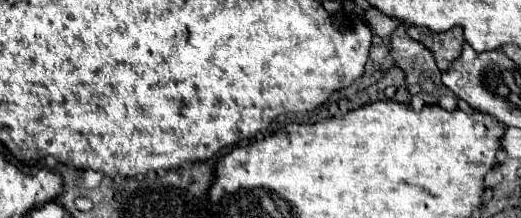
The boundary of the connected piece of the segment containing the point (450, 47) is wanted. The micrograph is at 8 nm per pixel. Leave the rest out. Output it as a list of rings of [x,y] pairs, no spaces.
[[[406,26],[406,30],[414,40],[418,40],[426,48],[430,48],[430,52],[434,54],[436,64],[442,72],[456,60],[456,56],[460,56],[460,48],[464,46],[462,28],[450,28],[446,32],[428,32],[428,28]]]

